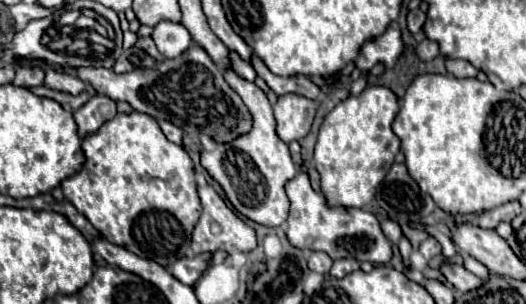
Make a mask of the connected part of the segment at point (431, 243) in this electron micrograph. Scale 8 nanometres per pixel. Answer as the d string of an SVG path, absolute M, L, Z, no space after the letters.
M427 238L425 242L421 242L419 250L421 250L421 254L423 254L427 260L431 260L433 256L441 254L441 244L439 244L435 238Z

